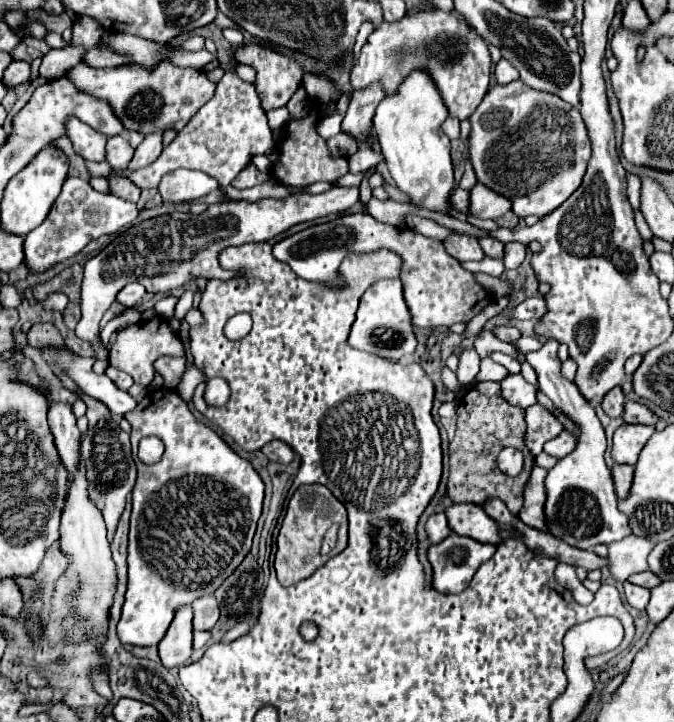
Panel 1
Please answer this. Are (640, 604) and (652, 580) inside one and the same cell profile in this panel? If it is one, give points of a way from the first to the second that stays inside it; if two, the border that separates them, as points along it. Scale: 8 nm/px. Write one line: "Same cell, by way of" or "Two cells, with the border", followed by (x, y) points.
Two cells, with the border (628, 581), (631, 582), (631, 584), (636, 584), (637, 586), (648, 588), (650, 591)

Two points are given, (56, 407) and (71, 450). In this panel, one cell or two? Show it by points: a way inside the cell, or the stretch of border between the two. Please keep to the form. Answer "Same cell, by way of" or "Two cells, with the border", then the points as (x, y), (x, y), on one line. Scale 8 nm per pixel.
Same cell, by way of (66, 417)

